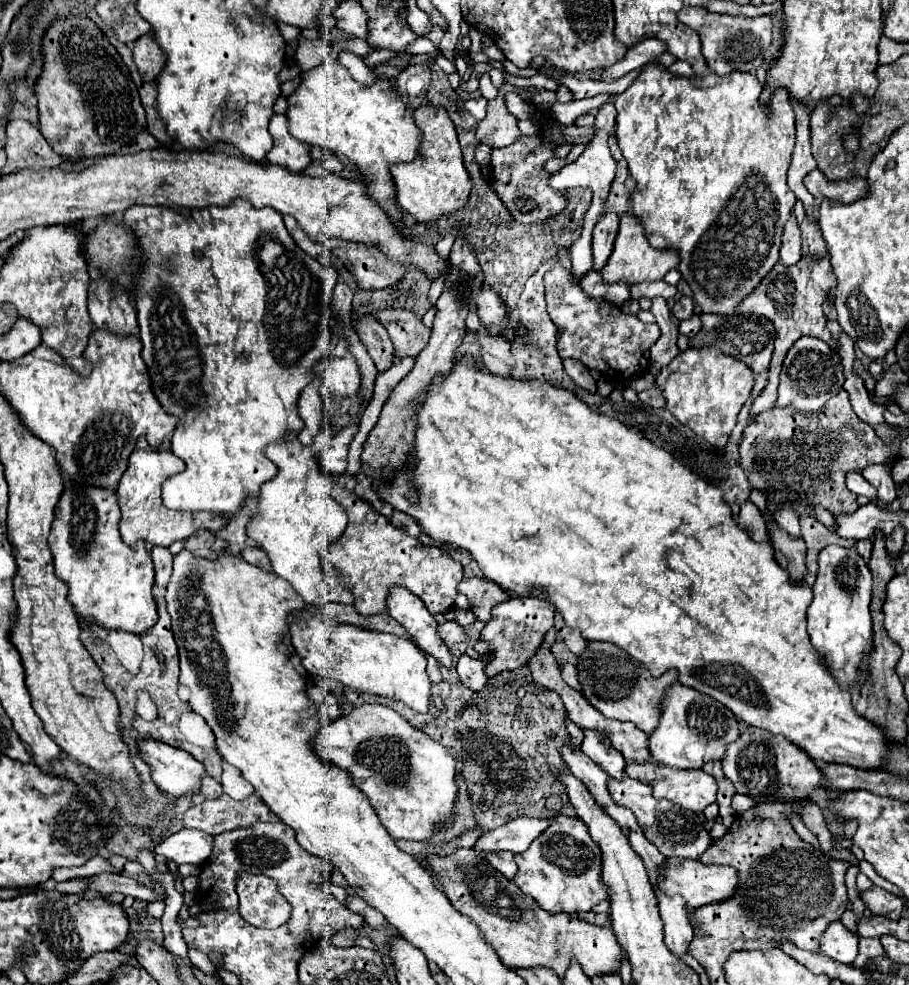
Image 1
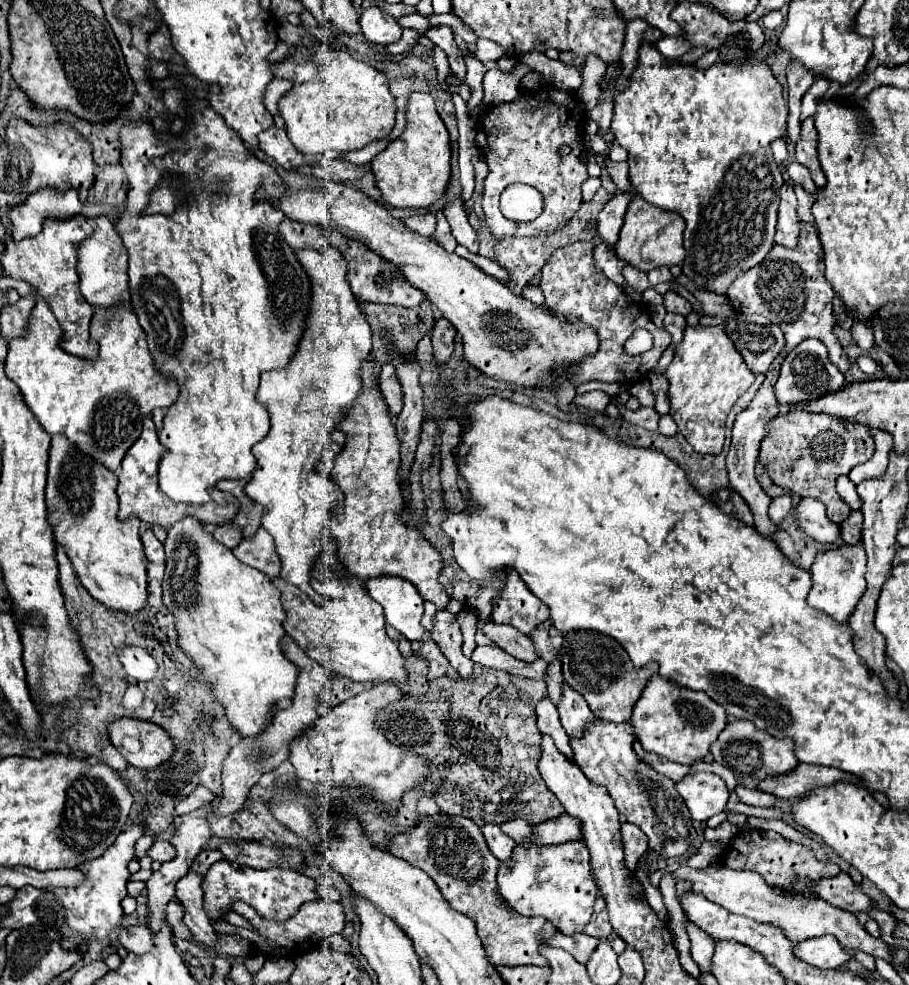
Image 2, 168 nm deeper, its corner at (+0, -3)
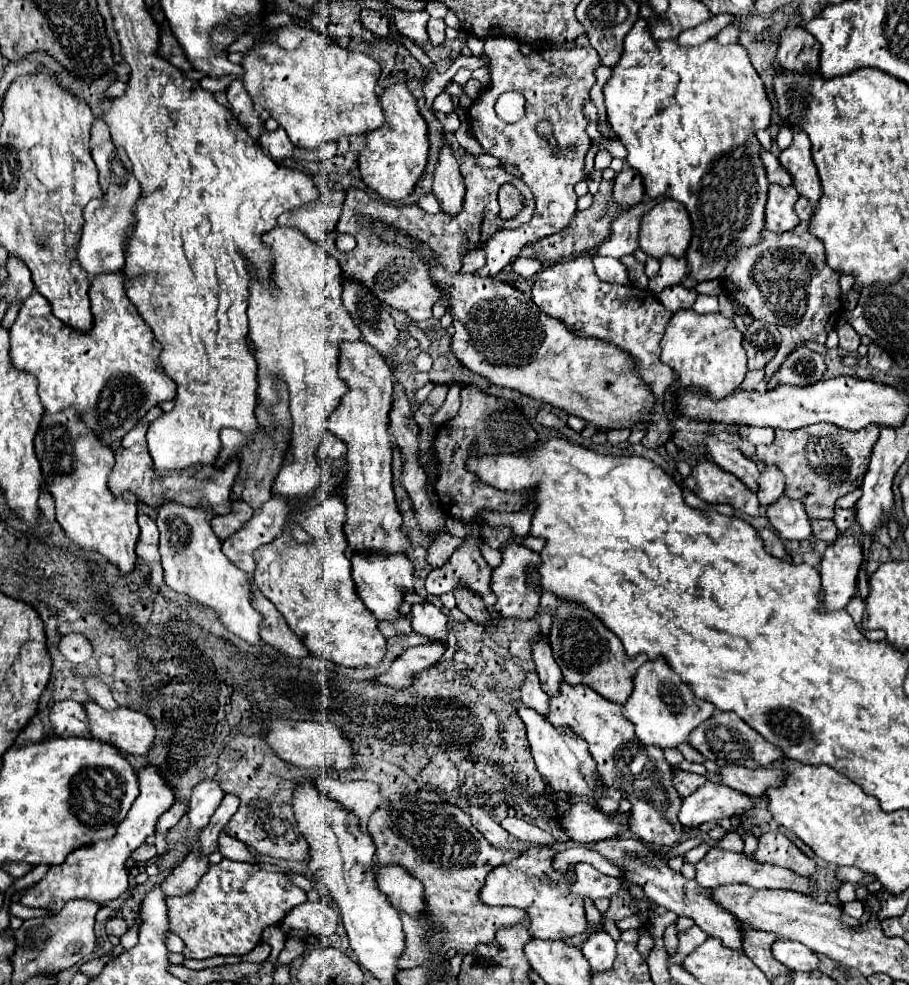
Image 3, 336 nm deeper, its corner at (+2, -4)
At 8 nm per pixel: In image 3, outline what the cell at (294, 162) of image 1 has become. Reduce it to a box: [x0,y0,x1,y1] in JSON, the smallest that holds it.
[259,128,293,160]

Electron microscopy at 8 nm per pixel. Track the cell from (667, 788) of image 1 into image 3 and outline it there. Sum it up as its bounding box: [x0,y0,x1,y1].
[679,782,753,828]

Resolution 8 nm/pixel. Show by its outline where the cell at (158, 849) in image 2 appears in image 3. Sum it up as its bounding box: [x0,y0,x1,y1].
[131,844,157,862]

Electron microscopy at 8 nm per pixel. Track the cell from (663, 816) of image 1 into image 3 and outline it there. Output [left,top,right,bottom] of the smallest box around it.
[547,682,683,848]

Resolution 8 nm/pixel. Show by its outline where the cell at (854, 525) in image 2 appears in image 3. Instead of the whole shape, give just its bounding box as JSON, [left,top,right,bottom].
[811,518,837,542]

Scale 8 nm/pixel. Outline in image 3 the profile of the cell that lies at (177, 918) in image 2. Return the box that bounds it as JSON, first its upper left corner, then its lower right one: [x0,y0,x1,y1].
[165,858,307,958]

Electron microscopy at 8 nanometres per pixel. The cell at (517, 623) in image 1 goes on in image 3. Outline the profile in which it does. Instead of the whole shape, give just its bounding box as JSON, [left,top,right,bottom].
[491,542,541,620]

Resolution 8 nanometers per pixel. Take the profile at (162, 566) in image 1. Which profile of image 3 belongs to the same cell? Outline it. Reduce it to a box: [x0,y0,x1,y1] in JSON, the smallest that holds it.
[137,512,159,544]

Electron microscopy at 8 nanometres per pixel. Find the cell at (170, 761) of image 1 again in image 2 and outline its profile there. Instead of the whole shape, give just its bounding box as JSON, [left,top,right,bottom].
[109,719,175,771]

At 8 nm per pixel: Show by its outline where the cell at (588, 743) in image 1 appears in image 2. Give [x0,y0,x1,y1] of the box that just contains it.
[557,685,597,739]

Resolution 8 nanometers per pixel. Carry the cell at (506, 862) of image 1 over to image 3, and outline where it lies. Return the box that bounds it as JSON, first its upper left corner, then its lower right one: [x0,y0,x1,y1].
[469,806,507,846]

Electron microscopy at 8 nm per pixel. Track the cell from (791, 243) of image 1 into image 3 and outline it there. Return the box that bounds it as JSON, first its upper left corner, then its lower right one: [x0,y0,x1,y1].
[765,184,799,232]

